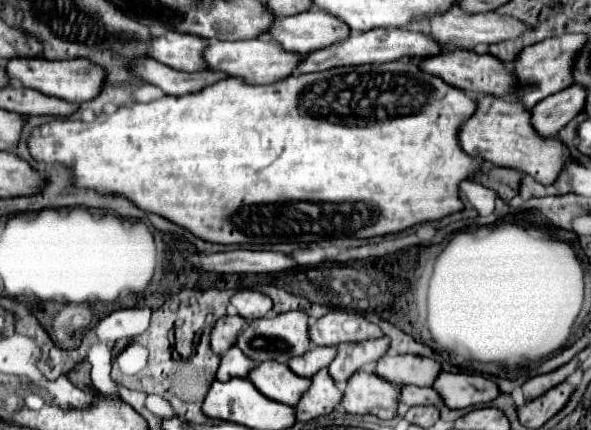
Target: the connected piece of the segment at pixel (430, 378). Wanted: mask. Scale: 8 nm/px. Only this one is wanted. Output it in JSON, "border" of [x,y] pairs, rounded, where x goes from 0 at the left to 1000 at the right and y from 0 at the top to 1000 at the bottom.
{"border":[[[679,823],[679,828],[651,828],[638,842],[635,865],[665,888],[665,893],[699,893],[699,898],[733,898],[736,879],[746,865],[746,847],[729,833]]]}

